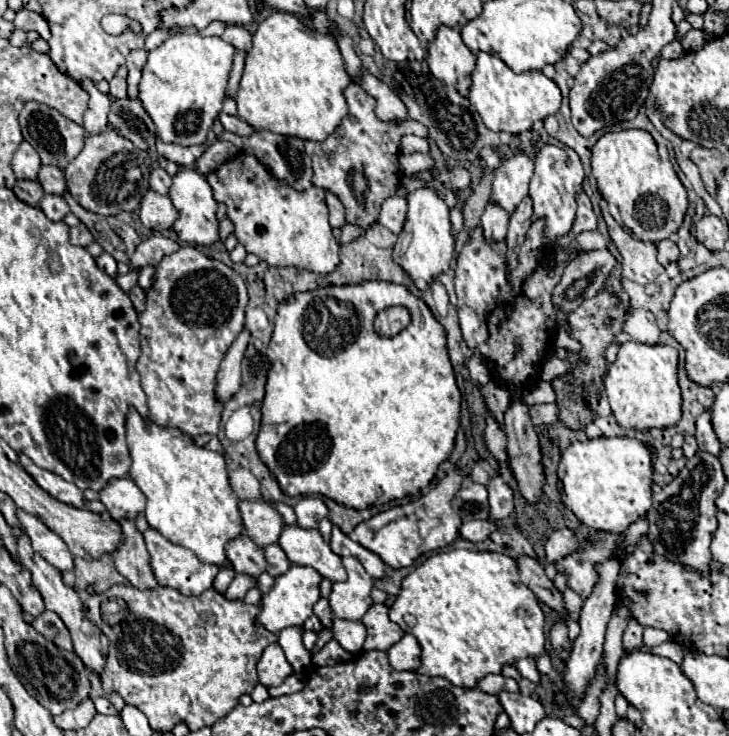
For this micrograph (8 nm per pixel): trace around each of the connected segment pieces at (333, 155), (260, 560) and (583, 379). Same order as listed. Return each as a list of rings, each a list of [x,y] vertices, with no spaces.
[[[354,83],[346,87],[346,101],[348,117],[324,141],[306,141],[306,153],[312,159],[314,185],[334,193],[342,201],[346,209],[346,223],[358,225],[368,231],[378,221],[380,205],[384,203],[384,199],[396,193],[396,187],[400,183],[398,145],[402,135],[422,135],[426,133],[426,127],[412,119],[402,123],[402,127],[390,127],[390,123],[382,123],[374,115],[374,99],[370,99],[370,95],[366,95],[362,87],[354,87]]]
[[[248,537],[234,539],[234,543],[230,543],[226,551],[228,551],[228,559],[236,573],[244,573],[252,579],[258,579],[260,573],[264,573],[268,567],[264,559],[264,551],[258,549],[258,545]]]
[[[600,289],[592,299],[586,299],[578,309],[568,313],[568,325],[570,325],[570,337],[576,339],[578,343],[582,343],[582,351],[580,353],[570,353],[568,351],[568,361],[572,363],[572,371],[568,371],[566,375],[560,375],[552,381],[554,393],[556,393],[556,405],[560,409],[558,413],[558,421],[564,423],[568,429],[578,431],[578,429],[586,429],[588,423],[592,423],[598,413],[598,399],[600,399],[600,391],[602,391],[602,379],[606,373],[606,349],[608,345],[614,341],[614,337],[618,333],[622,333],[626,319],[630,317],[630,309],[624,307],[622,299],[606,289]]]

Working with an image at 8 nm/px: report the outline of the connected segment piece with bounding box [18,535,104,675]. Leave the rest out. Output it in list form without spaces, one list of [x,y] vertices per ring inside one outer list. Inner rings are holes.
[[[20,535],[18,537],[18,553],[20,553],[22,565],[32,573],[32,585],[42,595],[46,609],[48,611],[54,611],[64,621],[66,629],[70,631],[70,637],[72,637],[72,643],[74,643],[74,653],[82,659],[82,663],[86,665],[86,669],[90,669],[96,675],[102,675],[104,655],[100,653],[100,629],[84,617],[82,601],[80,601],[78,593],[62,581],[62,573],[54,565],[50,565],[46,559],[42,559],[40,553],[36,553],[32,549],[32,543],[30,543],[30,537],[28,535]]]

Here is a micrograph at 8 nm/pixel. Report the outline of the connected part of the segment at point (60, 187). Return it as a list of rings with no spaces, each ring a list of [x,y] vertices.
[[[44,165],[38,173],[38,181],[40,181],[44,193],[48,193],[48,195],[64,195],[64,191],[66,191],[64,173],[58,167]]]

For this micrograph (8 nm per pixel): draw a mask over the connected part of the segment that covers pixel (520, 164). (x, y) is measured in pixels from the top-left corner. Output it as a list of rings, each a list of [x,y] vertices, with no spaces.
[[[524,153],[504,159],[502,167],[498,167],[498,171],[494,173],[496,177],[492,181],[490,199],[508,213],[514,213],[514,209],[528,195],[528,183],[532,171],[534,171],[534,161]]]

